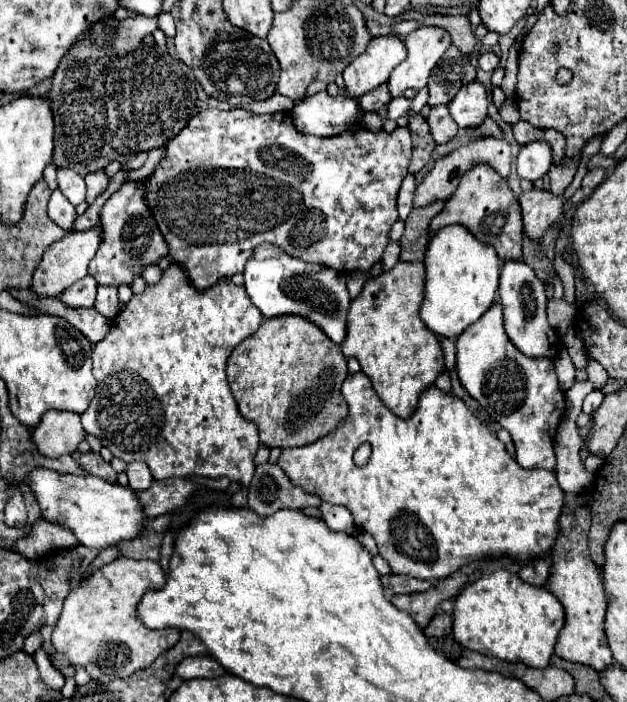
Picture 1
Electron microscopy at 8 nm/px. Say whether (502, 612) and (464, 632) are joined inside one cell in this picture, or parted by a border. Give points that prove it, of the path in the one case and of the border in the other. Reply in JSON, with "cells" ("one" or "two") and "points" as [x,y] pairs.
{"cells":"one","points":[[460,624]]}

